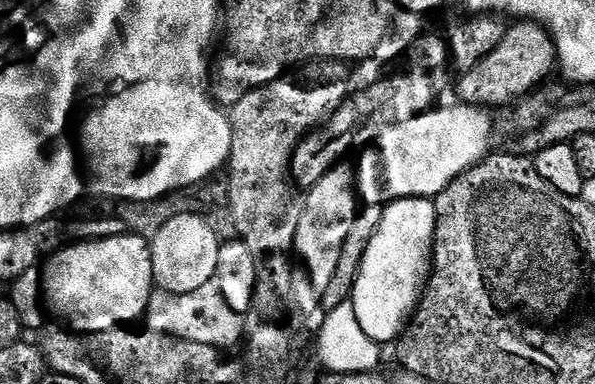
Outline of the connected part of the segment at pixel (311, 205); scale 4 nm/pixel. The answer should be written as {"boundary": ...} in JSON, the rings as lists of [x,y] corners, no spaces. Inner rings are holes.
{"boundary":[[[339,165],[324,173],[324,177],[320,177],[320,181],[304,195],[302,216],[300,225],[296,228],[294,242],[294,253],[300,260],[300,265],[295,266],[289,297],[293,310],[295,307],[302,315],[310,315],[321,308],[324,289],[328,289],[332,273],[336,273],[336,261],[340,261],[344,237],[348,237],[348,229],[352,229],[352,221],[360,210],[356,171],[353,166],[346,166]]]}

